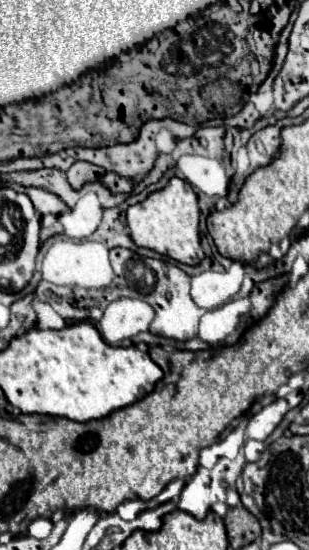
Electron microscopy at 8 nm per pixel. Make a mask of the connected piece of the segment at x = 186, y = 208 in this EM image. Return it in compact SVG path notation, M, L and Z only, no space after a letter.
M171 177L169 183L159 189L159 191L153 191L147 195L145 201L137 203L137 205L131 205L127 209L127 225L131 229L131 237L133 241L139 245L139 247L149 247L161 255L169 255L171 259L179 261L179 263L187 263L187 265L197 265L205 253L201 249L201 243L199 243L199 205L197 205L197 195L193 191L193 187L185 181L185 179L179 179L179 177Z

